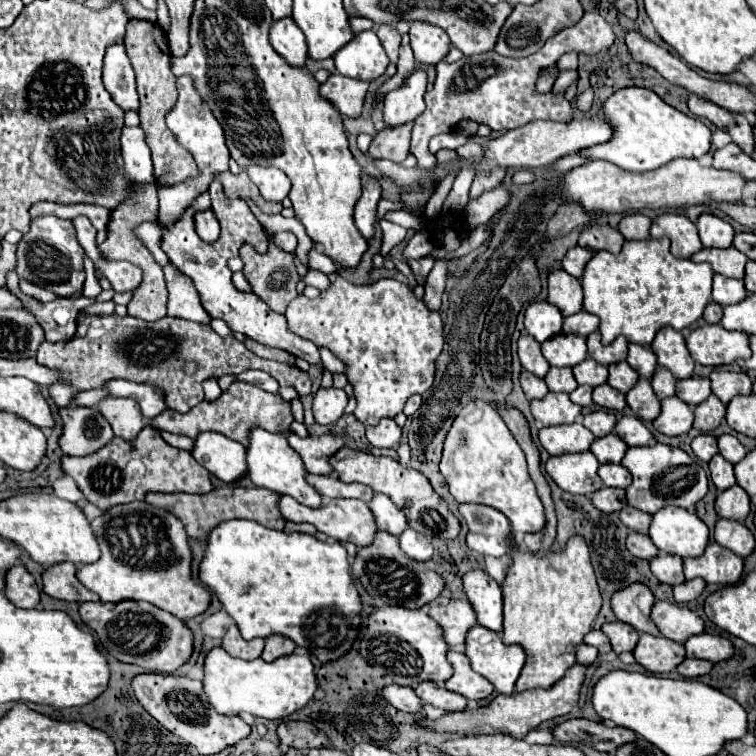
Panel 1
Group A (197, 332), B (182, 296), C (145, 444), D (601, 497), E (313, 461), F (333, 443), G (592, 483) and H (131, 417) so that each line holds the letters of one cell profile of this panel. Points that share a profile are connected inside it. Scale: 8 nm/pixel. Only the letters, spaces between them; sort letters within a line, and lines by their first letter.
A
B
C
D
E F
G
H

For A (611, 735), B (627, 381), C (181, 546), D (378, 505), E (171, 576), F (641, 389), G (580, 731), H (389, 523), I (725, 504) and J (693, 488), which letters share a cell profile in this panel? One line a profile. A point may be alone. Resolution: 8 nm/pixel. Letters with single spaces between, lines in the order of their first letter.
A G
B
C E
D H
F
I
J

